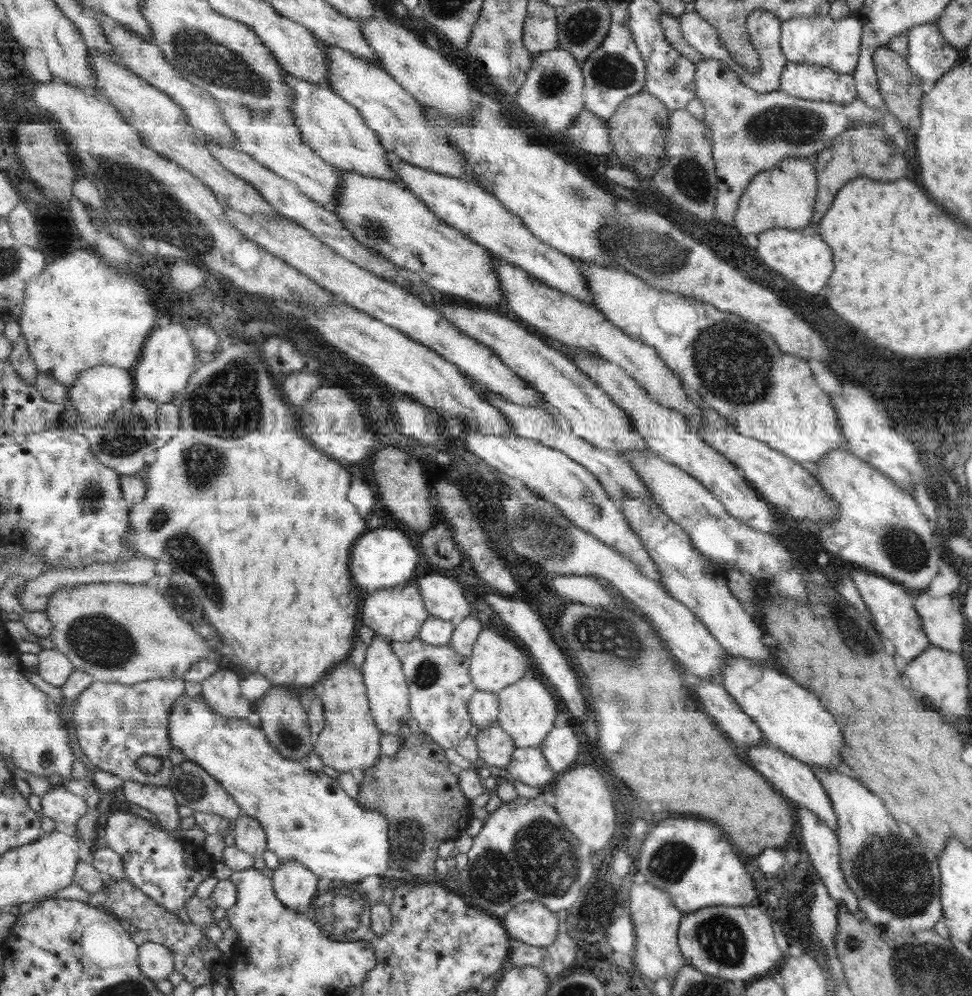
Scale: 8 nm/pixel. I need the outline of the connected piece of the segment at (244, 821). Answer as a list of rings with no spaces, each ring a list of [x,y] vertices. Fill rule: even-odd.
[[[243,812],[241,817],[235,821],[233,833],[239,849],[253,856],[260,856],[268,850],[268,834],[257,817]]]

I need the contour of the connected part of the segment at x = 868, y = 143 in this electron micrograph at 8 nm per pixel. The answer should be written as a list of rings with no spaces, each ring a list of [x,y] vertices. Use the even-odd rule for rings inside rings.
[[[855,121],[849,129],[837,134],[831,145],[819,152],[818,160],[812,163],[817,174],[817,194],[811,215],[811,222],[819,222],[825,214],[835,192],[843,186],[843,182],[865,176],[881,182],[891,182],[901,178],[907,172],[907,160],[903,158],[903,151],[898,149],[877,123],[863,123]]]

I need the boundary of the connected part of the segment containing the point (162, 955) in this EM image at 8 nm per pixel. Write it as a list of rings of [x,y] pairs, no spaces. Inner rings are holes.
[[[158,942],[140,944],[140,965],[147,977],[165,980],[175,972],[175,955],[171,947]]]

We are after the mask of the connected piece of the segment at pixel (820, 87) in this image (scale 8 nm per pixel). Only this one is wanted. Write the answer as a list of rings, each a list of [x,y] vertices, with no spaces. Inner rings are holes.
[[[786,61],[778,90],[795,98],[841,104],[858,98],[854,78],[819,65]]]

